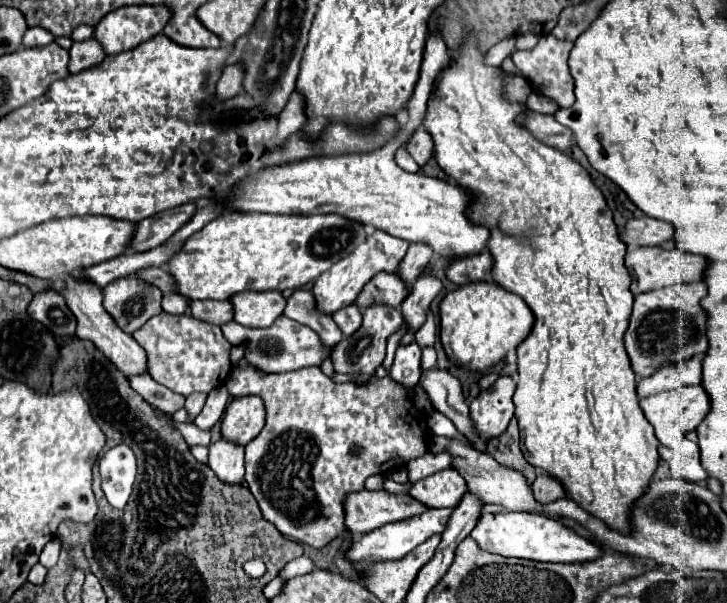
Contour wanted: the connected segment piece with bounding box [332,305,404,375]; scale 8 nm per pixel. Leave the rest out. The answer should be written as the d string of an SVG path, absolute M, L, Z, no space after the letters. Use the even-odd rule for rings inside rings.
M370 305L364 311L364 323L362 327L350 335L344 337L336 347L334 347L334 371L336 373L366 373L372 375L384 361L386 357L386 341L392 333L396 333L404 323L404 317L398 309L388 307L388 305Z

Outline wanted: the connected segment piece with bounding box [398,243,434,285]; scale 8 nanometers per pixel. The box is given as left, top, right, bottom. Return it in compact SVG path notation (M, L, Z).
M410 243L408 253L406 253L404 261L400 263L398 275L410 285L410 283L428 267L428 263L432 261L432 257L434 257L434 251L432 251L428 245Z

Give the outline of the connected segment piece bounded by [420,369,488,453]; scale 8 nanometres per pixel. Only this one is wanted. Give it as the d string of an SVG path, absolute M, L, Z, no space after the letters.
M432 369L432 371L422 373L420 383L428 391L432 407L436 411L440 411L442 415L446 415L454 423L454 427L472 443L474 449L488 453L488 441L478 437L474 423L470 419L470 409L462 395L460 381L452 375L448 375L446 371Z

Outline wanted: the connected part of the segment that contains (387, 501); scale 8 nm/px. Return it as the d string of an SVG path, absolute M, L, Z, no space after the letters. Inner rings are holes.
M362 489L358 493L348 493L344 501L346 509L346 529L352 535L370 533L386 523L402 521L414 515L424 513L428 507L418 503L406 493L386 493L384 489L368 491Z

